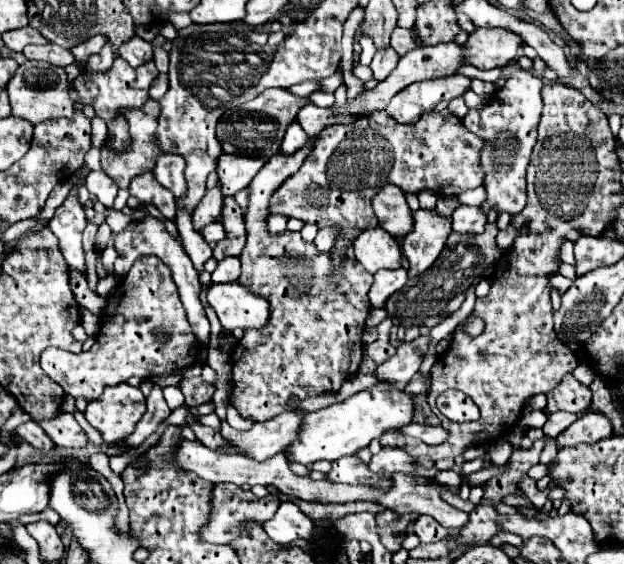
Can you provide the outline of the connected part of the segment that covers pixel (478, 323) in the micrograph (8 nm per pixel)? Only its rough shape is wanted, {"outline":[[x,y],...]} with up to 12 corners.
{"outline":[[471,313],[463,325],[469,337],[483,333],[483,319]]}

